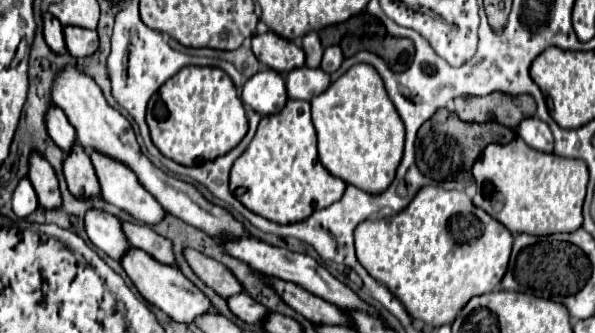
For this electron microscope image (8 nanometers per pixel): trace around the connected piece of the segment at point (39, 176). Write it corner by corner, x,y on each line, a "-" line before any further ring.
32,154
28,178
30,178
30,182
38,194
38,202
44,210
58,210
62,206
56,172
44,158
40,158
40,154

